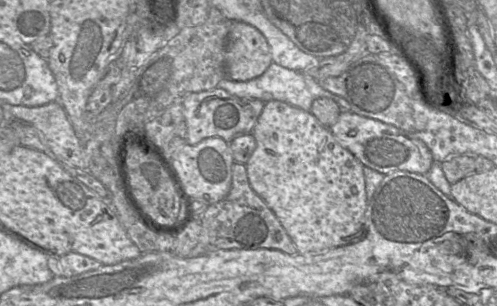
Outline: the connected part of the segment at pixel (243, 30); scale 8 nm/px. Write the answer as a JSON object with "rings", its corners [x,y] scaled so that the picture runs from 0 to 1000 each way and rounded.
{"rings":[[[467,69],[453,167],[455,252],[499,265],[527,245],[547,203],[531,114],[503,78]]]}

